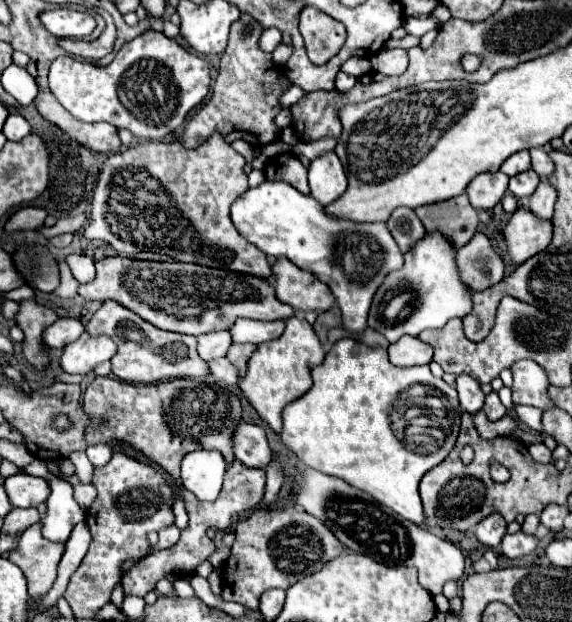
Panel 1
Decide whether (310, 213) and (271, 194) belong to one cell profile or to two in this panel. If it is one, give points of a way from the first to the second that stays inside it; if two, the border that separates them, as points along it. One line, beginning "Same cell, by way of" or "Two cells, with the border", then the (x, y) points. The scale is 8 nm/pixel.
Same cell, by way of (290, 208)

